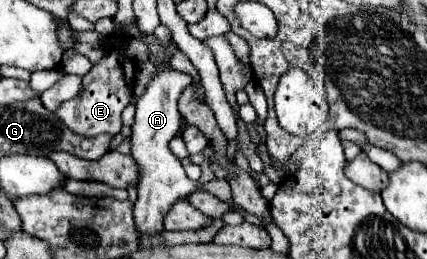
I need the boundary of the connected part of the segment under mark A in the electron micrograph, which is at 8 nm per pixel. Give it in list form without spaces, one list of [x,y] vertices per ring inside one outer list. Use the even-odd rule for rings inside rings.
[[[157,66],[157,74],[149,80],[143,96],[137,100],[137,116],[133,124],[133,136],[131,136],[131,154],[141,168],[141,178],[137,184],[139,198],[133,210],[139,238],[145,234],[147,236],[161,234],[165,230],[163,218],[173,206],[173,202],[197,190],[197,182],[185,176],[185,170],[179,158],[169,150],[169,140],[181,130],[181,114],[177,110],[177,100],[191,82],[193,80],[189,74]]]

